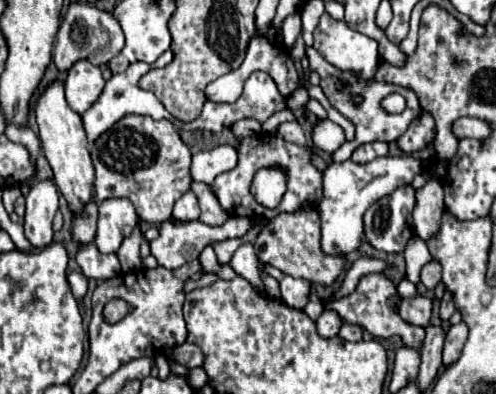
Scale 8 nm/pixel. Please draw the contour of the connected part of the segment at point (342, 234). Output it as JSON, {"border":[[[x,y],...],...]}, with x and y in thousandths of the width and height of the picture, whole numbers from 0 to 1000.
{"border":[[[760,398],[748,414],[724,419],[716,409],[675,414],[651,439],[651,510],[647,546],[647,632],[659,647],[688,647],[716,637],[732,602],[732,541],[768,500],[788,495],[796,480],[825,470],[849,434],[849,414],[833,398]]]}

